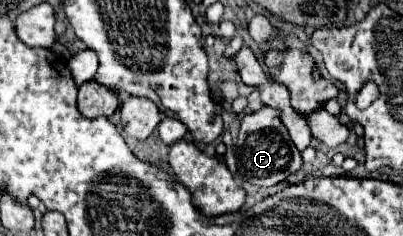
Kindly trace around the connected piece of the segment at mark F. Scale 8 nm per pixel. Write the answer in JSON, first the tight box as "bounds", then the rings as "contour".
{"bounds":[235,107,301,187],"contour":[[[261,107],[259,111],[249,113],[241,119],[235,157],[237,157],[239,177],[257,187],[273,187],[285,181],[289,175],[293,175],[301,165],[299,149],[291,143],[289,133],[279,117],[279,111],[271,107]]]}

